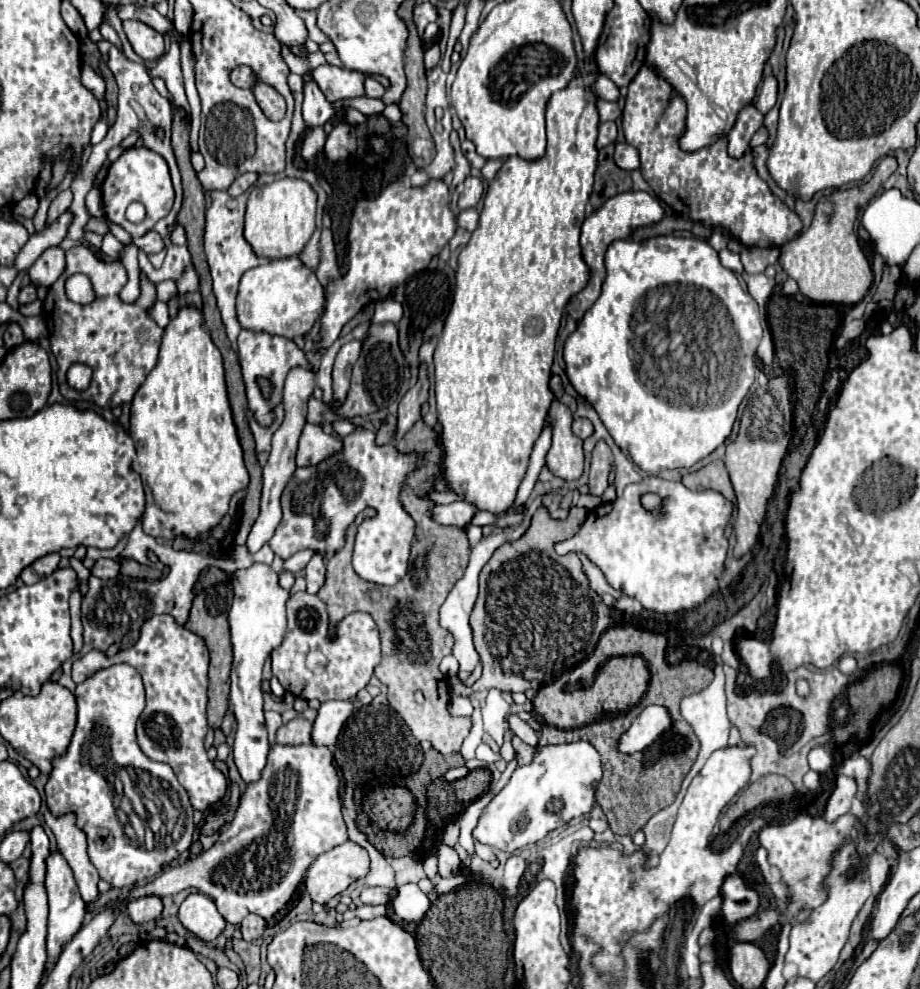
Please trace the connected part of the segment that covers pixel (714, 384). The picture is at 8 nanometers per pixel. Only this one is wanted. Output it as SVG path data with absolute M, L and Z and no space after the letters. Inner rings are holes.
M663 235L647 241L613 241L605 253L605 267L607 277L603 283L601 297L595 301L595 305L585 313L585 317L577 323L575 333L569 335L563 349L563 359L567 363L567 377L575 391L585 397L595 411L599 413L601 421L605 423L607 431L615 439L615 443L631 455L631 459L647 473L657 475L661 469L689 469L697 461L705 459L709 453L713 453L731 433L733 423L737 419L737 409L743 397L747 395L749 387L755 381L755 353L757 345L763 337L761 321L759 321L759 309L757 301L741 287L737 275L729 269L725 269L719 263L717 251L707 243L699 241L695 237L675 237L675 235Z

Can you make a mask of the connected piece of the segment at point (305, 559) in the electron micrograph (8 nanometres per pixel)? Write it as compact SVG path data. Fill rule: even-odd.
M305 549L305 551L299 551L299 553L291 555L291 557L285 559L285 563L283 563L283 571L289 571L289 573L299 573L299 571L303 571L305 565L309 563L309 559L313 557L313 553L315 553L315 551Z

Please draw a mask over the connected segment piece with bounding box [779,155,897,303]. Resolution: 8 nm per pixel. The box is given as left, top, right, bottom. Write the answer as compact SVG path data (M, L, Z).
M887 155L877 165L873 177L863 183L863 191L859 187L853 187L847 191L837 191L829 197L821 197L811 227L781 249L779 263L783 271L797 281L799 291L805 297L821 303L859 303L869 293L869 287L873 283L873 271L865 253L859 247L855 235L855 219L859 209L869 203L869 199L883 185L883 179L889 179L895 169L897 159Z

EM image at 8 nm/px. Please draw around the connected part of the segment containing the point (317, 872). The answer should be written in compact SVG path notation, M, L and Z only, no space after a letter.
M347 841L319 855L305 877L305 889L315 903L325 905L331 897L345 891L353 881L369 871L369 855L363 847Z

